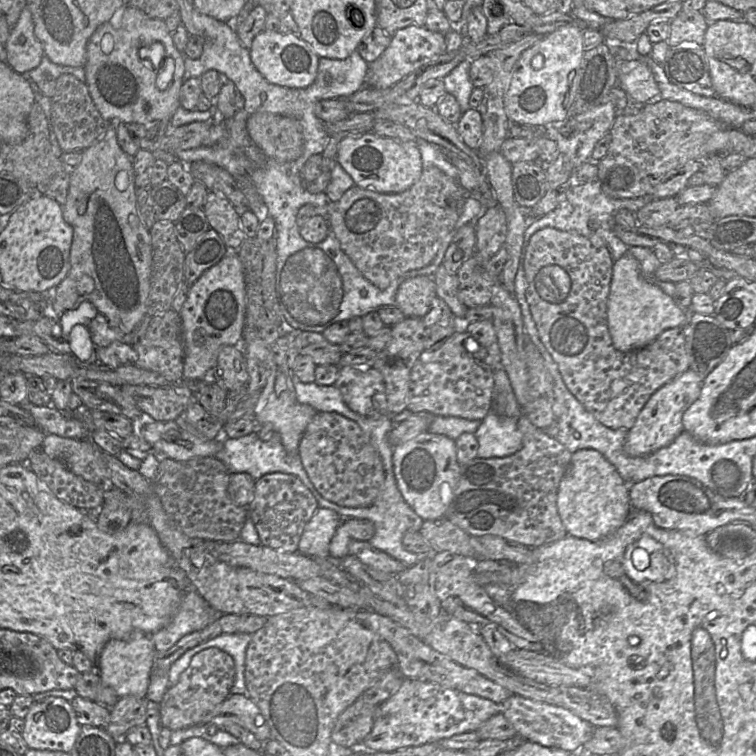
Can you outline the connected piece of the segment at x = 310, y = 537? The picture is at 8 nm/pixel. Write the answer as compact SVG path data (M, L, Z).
M319 507L306 524L298 544L298 552L312 558L330 556L330 542L342 518L332 509Z

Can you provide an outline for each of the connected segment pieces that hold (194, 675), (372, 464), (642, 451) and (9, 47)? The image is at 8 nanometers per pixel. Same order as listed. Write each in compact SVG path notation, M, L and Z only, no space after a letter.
M215 647L197 652L180 675L178 682L169 687L163 695L159 703L160 725L175 731L209 724L216 707L230 695L235 675L235 662L228 653Z
M318 412L307 425L298 455L316 490L326 500L351 508L371 506L385 481L380 456L361 427L335 412Z
M691 369L659 388L647 401L628 431L624 451L631 457L649 455L671 444L683 431L684 412L698 399L702 382Z
M28 6L23 8L17 23L10 29L4 45L7 65L18 74L37 68L44 56L43 46L34 35L34 22Z

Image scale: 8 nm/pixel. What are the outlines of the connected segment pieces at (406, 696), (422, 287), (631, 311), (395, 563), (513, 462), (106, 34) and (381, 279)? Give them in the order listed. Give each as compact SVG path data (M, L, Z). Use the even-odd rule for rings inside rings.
M404 678L397 692L378 707L370 734L354 750L394 752L427 743L438 743L455 735L476 731L500 711L501 706L491 700L434 682Z
M416 276L404 281L396 293L396 307L405 317L423 318L430 310L436 295L431 276Z
M627 252L613 264L607 321L614 348L628 353L646 347L667 329L682 328L686 322L686 311L658 286L646 281L638 260Z
M352 539L349 542L348 550L349 554L357 557L361 562L383 572L398 575L408 568L386 552L372 546L369 541Z
M521 415L517 427L522 433L522 447L515 454L499 458L475 457L460 465L460 477L446 517L470 536L493 535L528 547L550 544L566 537L567 531L556 506L559 483L570 464L571 455L566 447L533 425Z
M125 5L114 20L100 25L86 44L85 84L94 105L103 119L119 119L122 123L146 124L170 120L180 106L180 90L184 82L186 56L174 45L172 34L164 20L149 18L136 7ZM152 44L162 44L164 58L159 60L158 52L153 62L141 60L141 48L154 49ZM165 58L172 58L175 70L168 88L160 91L156 87L156 75Z
M434 166L424 168L419 180L398 194L383 194L354 185L340 200L327 204L329 231L335 234L341 249L361 274L377 288L386 289L405 273L424 268L434 260L443 239L462 214L468 196L458 181Z

